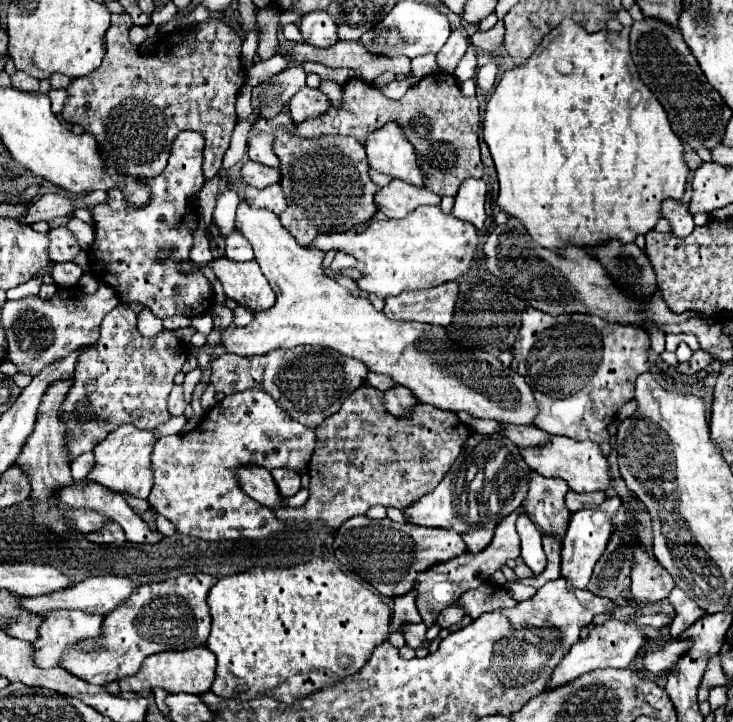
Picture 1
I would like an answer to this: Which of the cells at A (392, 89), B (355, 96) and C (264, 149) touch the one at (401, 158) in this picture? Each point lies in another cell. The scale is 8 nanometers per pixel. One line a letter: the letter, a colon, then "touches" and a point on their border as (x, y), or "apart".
A: apart
B: touches (403, 133)
C: apart

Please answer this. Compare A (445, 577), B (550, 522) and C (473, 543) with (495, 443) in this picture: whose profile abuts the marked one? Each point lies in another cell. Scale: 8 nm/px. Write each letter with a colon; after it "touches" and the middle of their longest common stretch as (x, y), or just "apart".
A: touches (507, 516)
B: touches (527, 488)
C: touches (478, 529)

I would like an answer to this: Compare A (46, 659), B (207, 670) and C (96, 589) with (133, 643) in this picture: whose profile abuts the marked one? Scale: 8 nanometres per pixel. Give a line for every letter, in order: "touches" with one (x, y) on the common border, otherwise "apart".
A: touches (82, 641)
B: touches (158, 653)
C: touches (123, 602)

